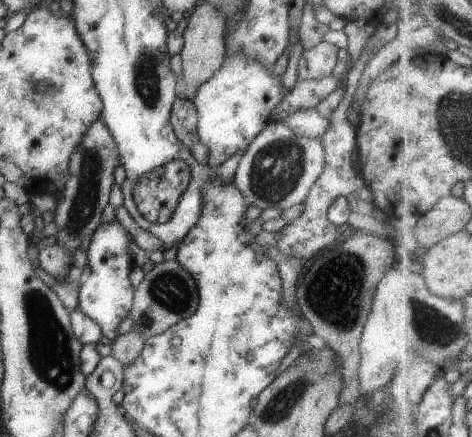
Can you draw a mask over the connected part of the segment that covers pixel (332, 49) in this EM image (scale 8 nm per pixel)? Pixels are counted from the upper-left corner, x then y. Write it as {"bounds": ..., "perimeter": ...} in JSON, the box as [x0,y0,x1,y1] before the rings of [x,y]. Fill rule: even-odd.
{"bounds":[297,39,337,79],"perimeter":[[[324,39],[308,49],[303,49],[297,60],[297,79],[320,79],[329,76],[335,66],[337,47]]]}

